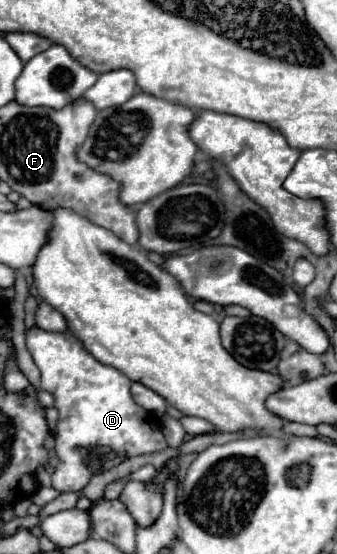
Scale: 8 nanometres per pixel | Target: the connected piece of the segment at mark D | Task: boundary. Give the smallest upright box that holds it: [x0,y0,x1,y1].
[26,328,166,492]

